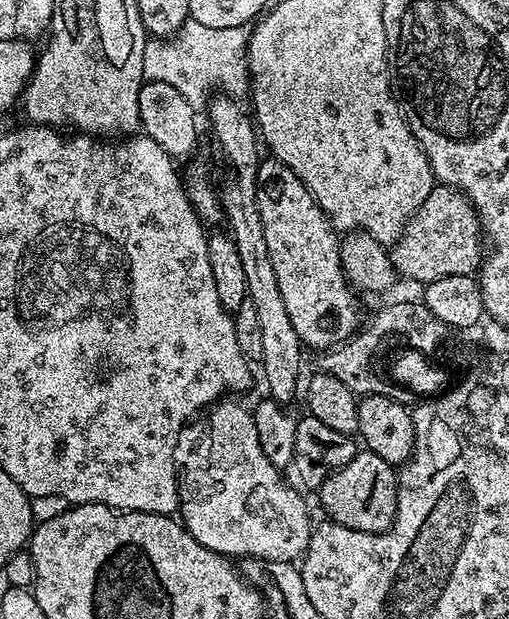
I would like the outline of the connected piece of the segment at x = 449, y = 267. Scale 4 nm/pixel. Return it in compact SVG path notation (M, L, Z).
M438 183L423 198L423 206L405 223L405 230L391 245L393 268L398 277L418 280L421 286L448 276L473 276L483 259L483 229L473 203L464 192Z

